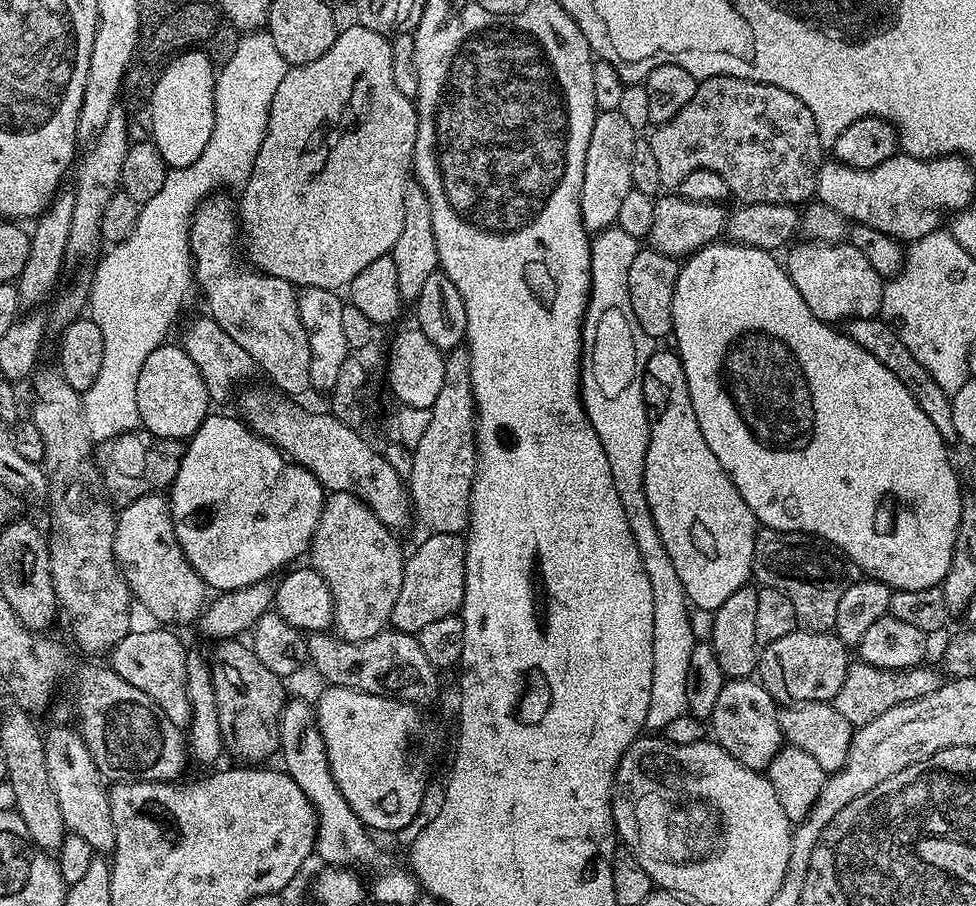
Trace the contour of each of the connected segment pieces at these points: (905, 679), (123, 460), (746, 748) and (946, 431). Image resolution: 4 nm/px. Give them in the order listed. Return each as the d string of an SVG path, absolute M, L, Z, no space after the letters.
M863 662L849 663L846 678L842 682L842 687L838 689L834 701L838 714L842 714L846 722L859 726L866 722L874 722L874 718L886 714L886 710L894 706L926 698L926 694L934 694L934 690L938 690L946 683L945 677L939 671L936 673L934 669L924 667L903 668L895 672Z
M145 428L131 429L103 441L97 447L97 467L107 493L117 505L123 506L139 497L167 489L177 476L183 449L181 441L162 438Z
M752 678L725 679L718 694L718 703L710 717L710 732L715 743L724 747L738 762L742 762L742 766L757 770L767 769L768 763L778 755L785 743L776 701L763 684Z
M880 318L850 320L846 324L846 335L854 342L858 342L858 346L862 346L862 350L874 354L874 358L878 358L878 362L882 362L882 366L886 366L886 370L893 372L902 382L902 386L906 386L906 390L910 390L910 394L914 394L914 402L918 402L918 406L922 406L926 418L930 418L930 422L934 422L934 427L938 429L938 434L942 434L945 442L957 439L949 393L944 392L942 386L938 386L938 382L934 382L934 378L930 378L926 366L922 366L918 362L918 358L914 358L914 354L910 354L910 350L906 350L906 342L902 342L902 338L898 338L895 328Z

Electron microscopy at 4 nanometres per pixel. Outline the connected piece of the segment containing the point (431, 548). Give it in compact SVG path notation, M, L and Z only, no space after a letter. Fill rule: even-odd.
M432 532L413 552L407 553L402 590L398 590L398 602L394 602L390 621L395 631L419 634L422 626L430 626L430 622L438 622L438 618L457 615L463 609L466 586L465 543L463 535Z

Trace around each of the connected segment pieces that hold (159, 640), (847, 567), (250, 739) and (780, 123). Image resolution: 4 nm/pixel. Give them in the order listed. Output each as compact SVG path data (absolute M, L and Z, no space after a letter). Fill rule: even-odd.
M152 626L145 632L130 630L110 649L110 667L117 672L130 686L138 686L150 698L154 698L156 705L170 718L172 724L177 724L182 730L187 729L188 723L192 721L192 711L190 710L190 698L186 694L186 666L190 655L189 649L184 649L184 644L175 636L175 631L169 630L164 626Z
M761 527L754 542L752 576L757 580L757 585L782 590L782 594L790 598L797 625L801 629L831 632L834 618L838 618L838 602L858 579L858 569L843 550L820 536Z
M233 638L230 640L221 640L215 645L216 648L210 655L210 663L212 665L212 681L214 682L214 698L218 698L218 722L220 723L220 729L222 730L222 738L224 739L224 747L227 755L237 756L237 761L243 762L248 766L260 766L273 755L274 757L280 750L280 712L284 709L286 703L286 695L284 696L284 684L285 681L281 677L274 674L274 670L266 670L266 666L262 666L262 662L258 658L258 654L248 645L243 644L243 639Z
M712 76L709 80L700 80L694 98L690 98L690 102L670 118L670 122L655 125L651 132L654 163L658 165L665 189L679 189L682 178L694 174L694 170L714 170L726 178L729 193L745 204L770 202L800 206L815 197L825 149L814 126L814 114L806 110L802 98L794 98L794 94L778 90L778 86L759 84L737 76Z

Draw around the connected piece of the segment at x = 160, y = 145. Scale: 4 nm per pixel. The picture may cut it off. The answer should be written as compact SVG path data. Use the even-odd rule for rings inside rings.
M184 50L163 65L152 91L152 133L150 139L169 169L185 168L200 157L214 134L214 90L217 69L204 50Z

